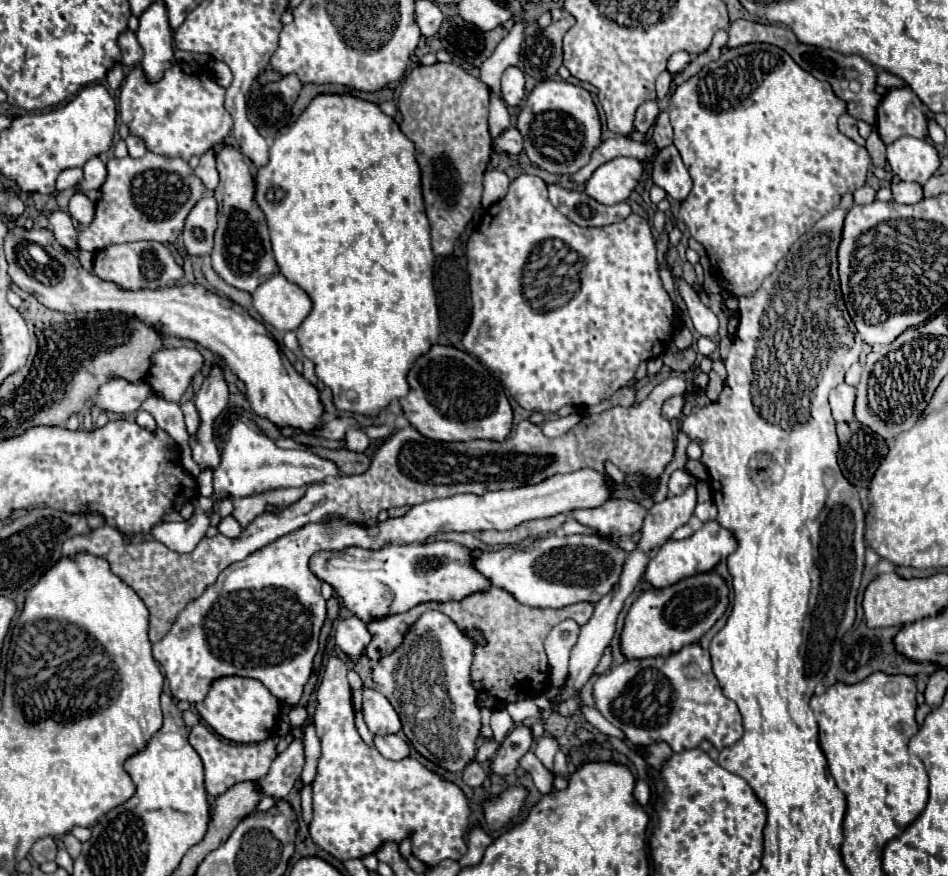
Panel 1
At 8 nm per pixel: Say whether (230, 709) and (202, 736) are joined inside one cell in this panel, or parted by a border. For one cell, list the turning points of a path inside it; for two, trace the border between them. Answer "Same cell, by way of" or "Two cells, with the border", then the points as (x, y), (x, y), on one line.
Two cells, with the border (202, 721), (220, 737), (237, 744), (261, 743), (277, 734)

